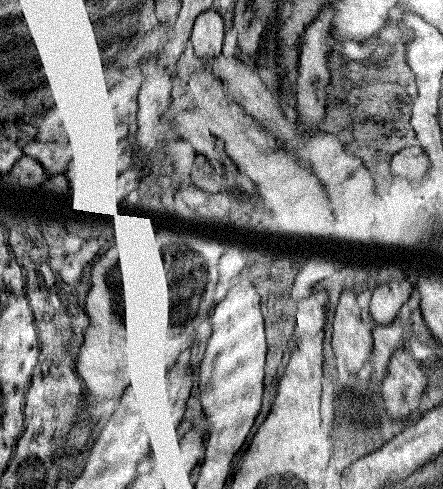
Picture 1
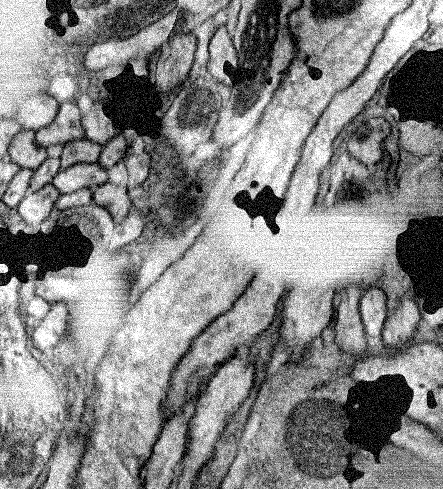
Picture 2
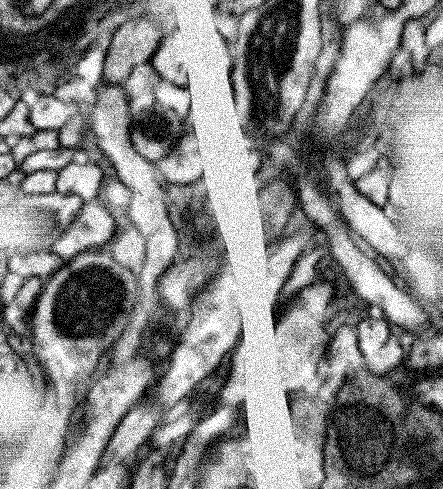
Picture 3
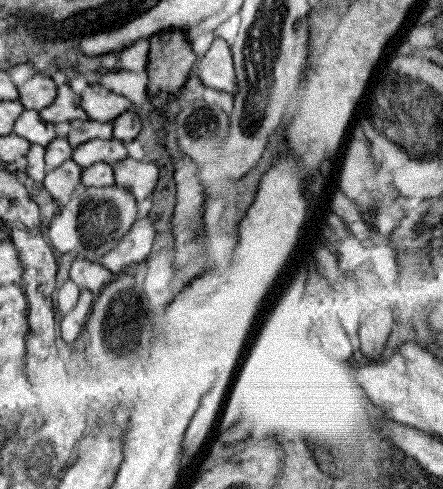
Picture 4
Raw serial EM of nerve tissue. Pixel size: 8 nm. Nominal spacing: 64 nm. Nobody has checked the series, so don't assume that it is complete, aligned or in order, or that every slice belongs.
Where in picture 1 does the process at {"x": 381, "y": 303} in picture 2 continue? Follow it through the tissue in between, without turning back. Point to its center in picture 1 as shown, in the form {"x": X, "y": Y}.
{"x": 383, "y": 304}

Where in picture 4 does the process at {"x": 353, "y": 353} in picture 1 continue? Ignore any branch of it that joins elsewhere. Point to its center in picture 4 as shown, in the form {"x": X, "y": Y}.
{"x": 335, "y": 344}

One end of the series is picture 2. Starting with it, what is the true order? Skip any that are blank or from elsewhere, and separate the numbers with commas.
2, 4, 3, 1

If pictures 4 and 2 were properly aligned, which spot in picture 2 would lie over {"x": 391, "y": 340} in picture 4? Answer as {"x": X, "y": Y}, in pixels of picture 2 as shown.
{"x": 419, "y": 342}

